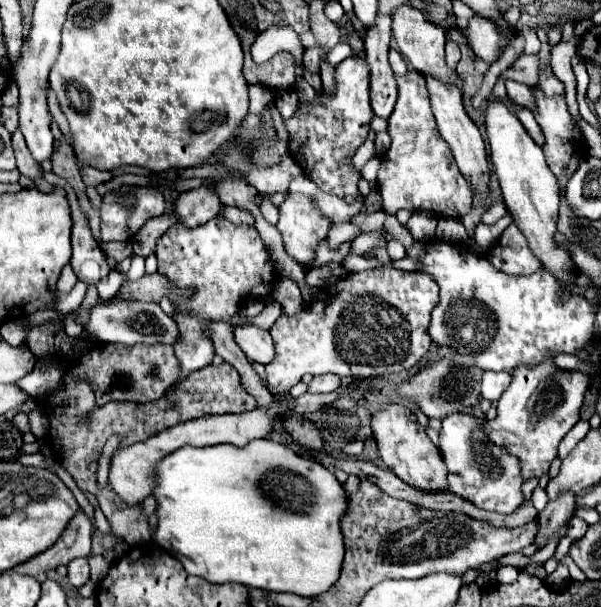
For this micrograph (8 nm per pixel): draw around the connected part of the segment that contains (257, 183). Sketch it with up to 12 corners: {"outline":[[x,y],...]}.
{"outline":[[286,155],[282,165],[248,173],[260,193],[288,193],[300,165]]}

